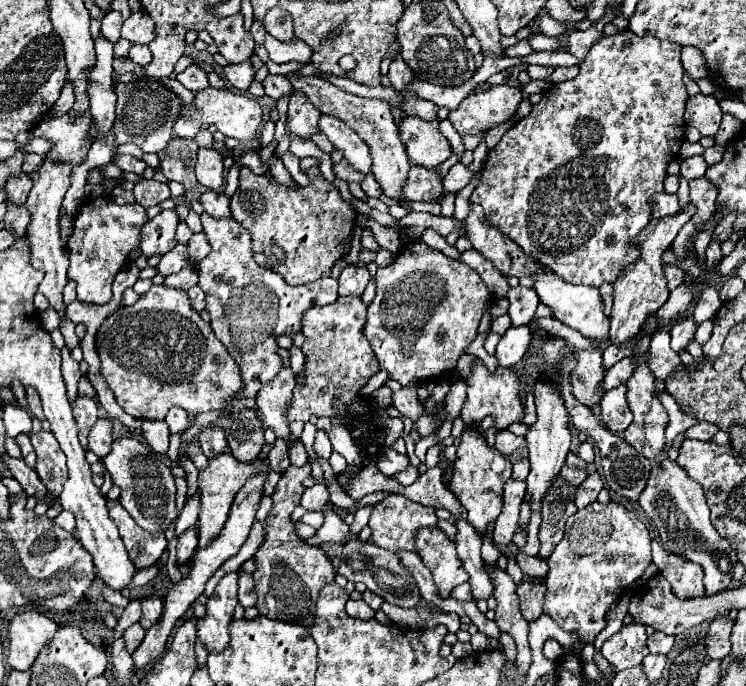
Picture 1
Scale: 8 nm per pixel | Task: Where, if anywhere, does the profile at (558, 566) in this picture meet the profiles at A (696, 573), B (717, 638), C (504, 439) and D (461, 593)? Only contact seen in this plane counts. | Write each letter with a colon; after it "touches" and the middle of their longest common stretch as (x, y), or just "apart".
A: touches (651, 549)
B: apart
C: apart
D: apart

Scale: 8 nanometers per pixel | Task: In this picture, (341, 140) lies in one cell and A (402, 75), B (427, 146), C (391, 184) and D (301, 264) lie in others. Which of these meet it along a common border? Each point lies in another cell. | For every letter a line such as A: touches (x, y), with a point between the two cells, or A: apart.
A: apart
B: apart
C: touches (356, 133)
D: apart

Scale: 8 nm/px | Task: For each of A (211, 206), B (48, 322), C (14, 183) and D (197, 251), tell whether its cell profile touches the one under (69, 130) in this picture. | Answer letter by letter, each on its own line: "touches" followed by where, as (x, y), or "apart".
A: apart
B: touches (56, 312)
C: touches (30, 188)
D: apart

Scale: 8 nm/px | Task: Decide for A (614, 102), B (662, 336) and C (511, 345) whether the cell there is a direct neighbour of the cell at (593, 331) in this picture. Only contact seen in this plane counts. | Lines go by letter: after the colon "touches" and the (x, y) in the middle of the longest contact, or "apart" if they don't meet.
A: touches (569, 281)
B: apart
C: apart

